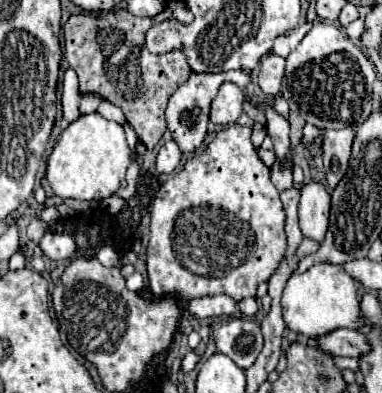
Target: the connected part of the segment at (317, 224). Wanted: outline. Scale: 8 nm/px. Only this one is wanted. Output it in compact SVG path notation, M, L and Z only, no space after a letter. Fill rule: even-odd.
M320 180L304 184L298 206L302 234L322 242L328 228L328 214L330 214L330 190Z

